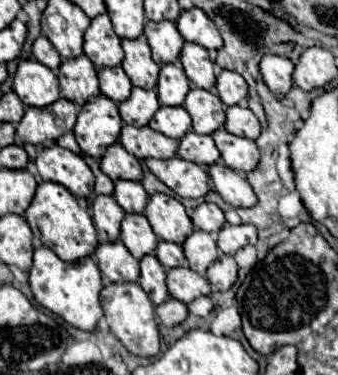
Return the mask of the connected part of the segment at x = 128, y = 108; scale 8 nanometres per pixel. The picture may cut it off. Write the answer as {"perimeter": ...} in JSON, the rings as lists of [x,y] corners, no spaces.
{"perimeter":[[[133,88],[129,100],[119,104],[123,122],[137,128],[147,126],[159,108],[161,104],[157,100],[157,94],[153,90],[143,90],[143,88]]]}

